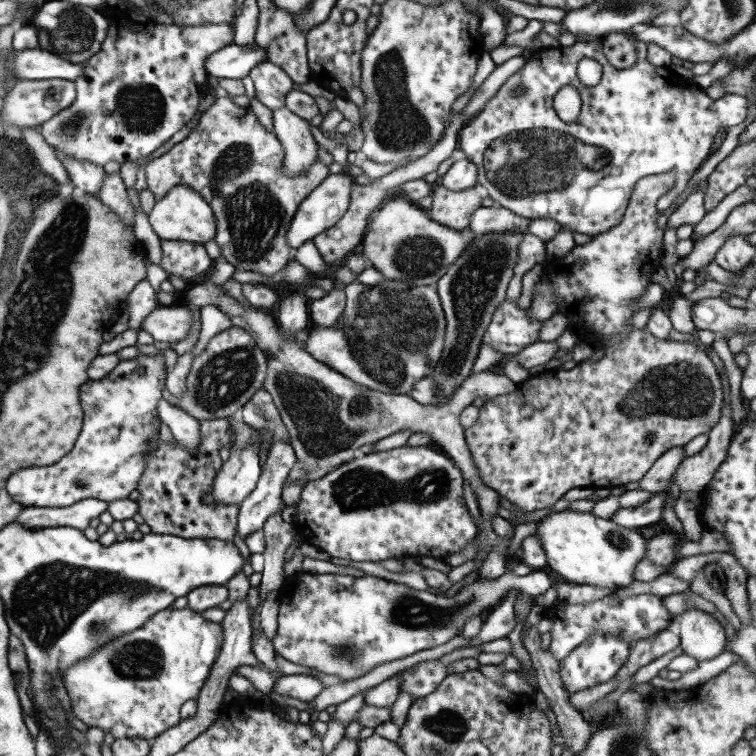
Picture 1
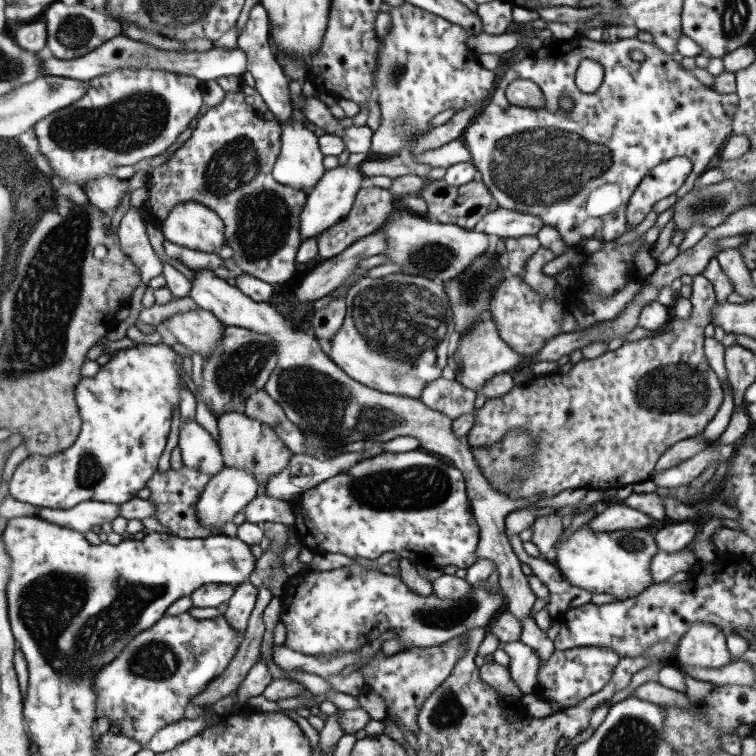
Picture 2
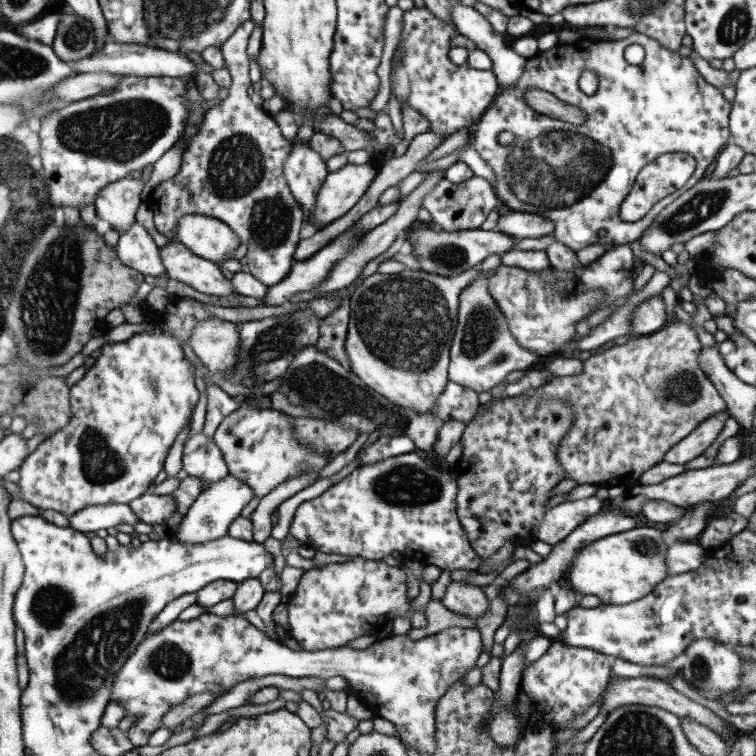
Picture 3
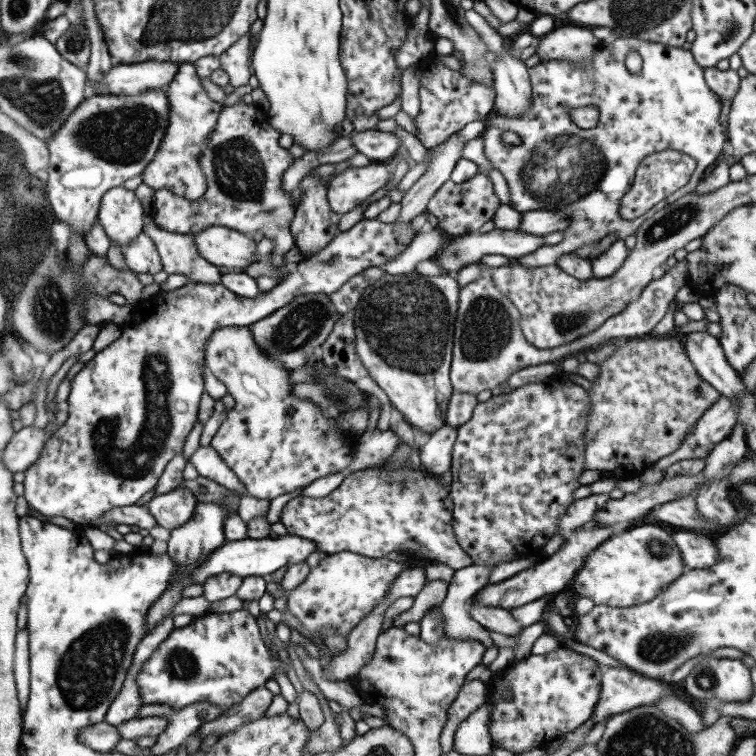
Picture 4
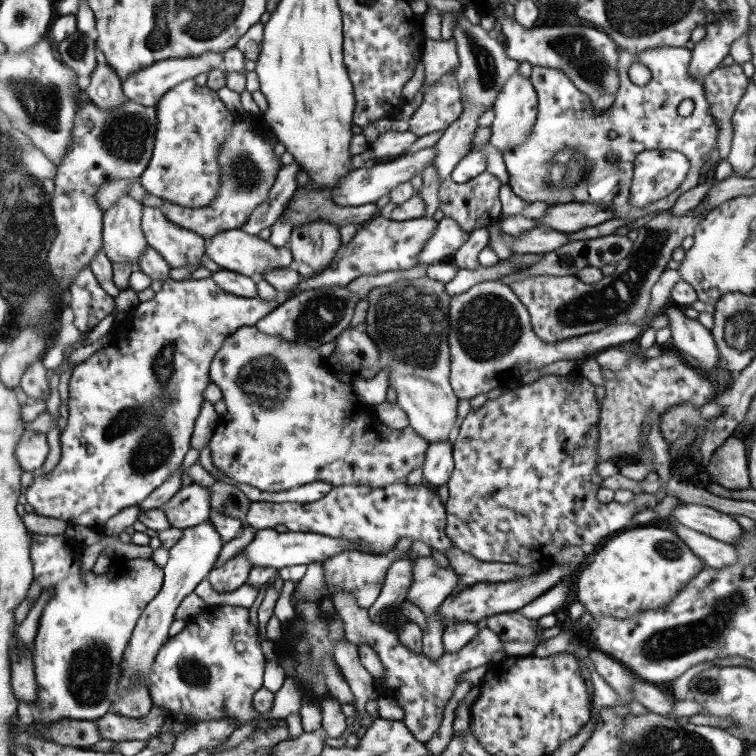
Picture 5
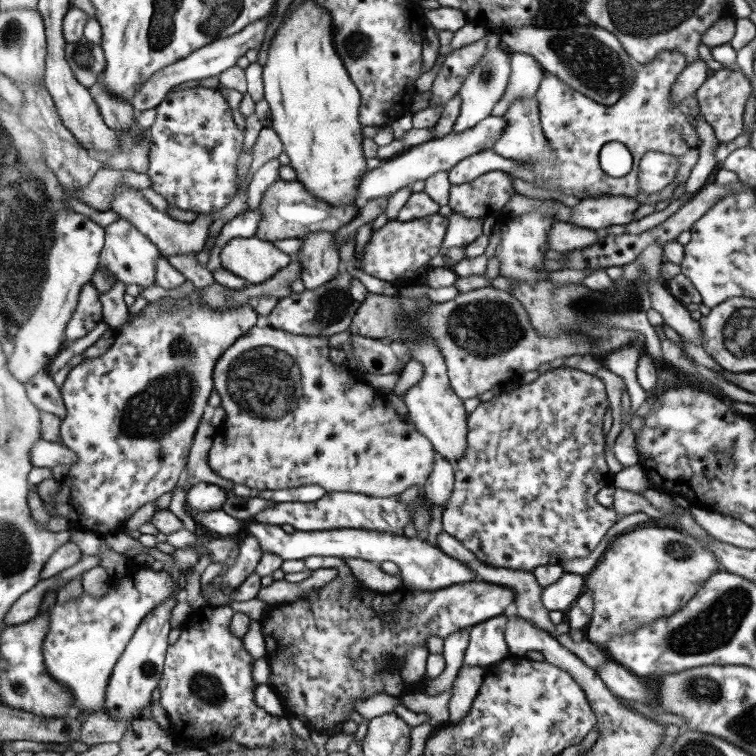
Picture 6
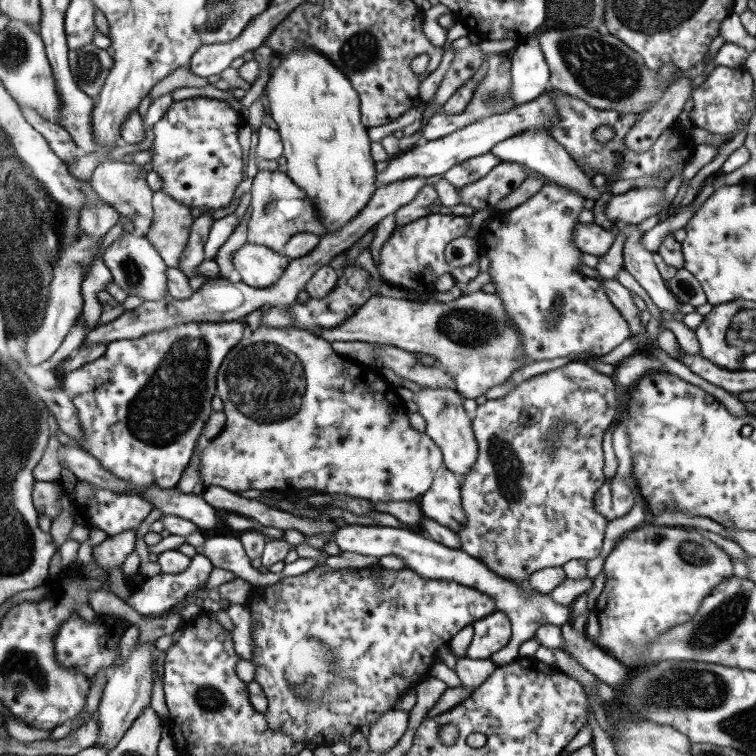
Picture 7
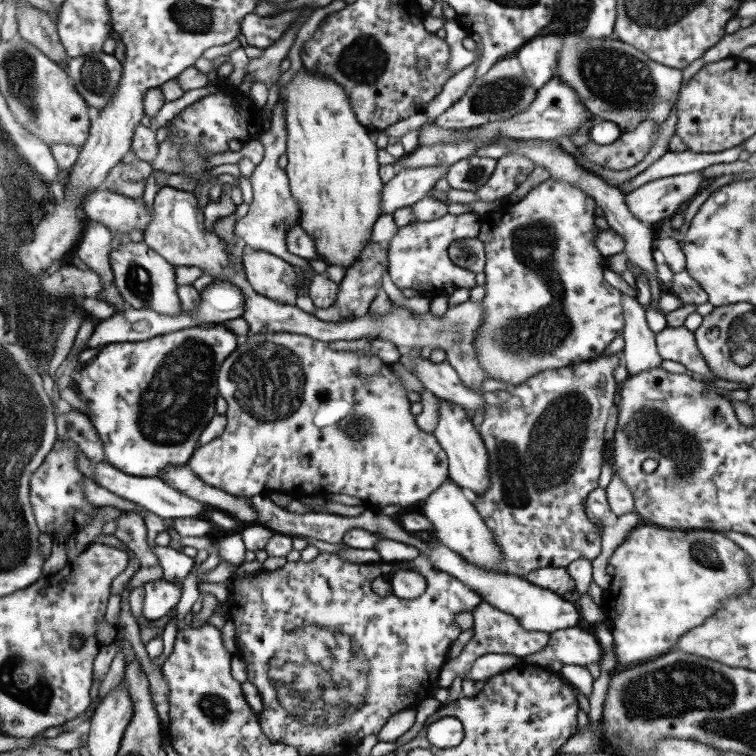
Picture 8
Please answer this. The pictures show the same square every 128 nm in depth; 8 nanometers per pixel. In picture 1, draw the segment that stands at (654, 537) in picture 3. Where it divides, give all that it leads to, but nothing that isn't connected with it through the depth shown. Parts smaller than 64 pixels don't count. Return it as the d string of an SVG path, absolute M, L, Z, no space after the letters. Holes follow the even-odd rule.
M566 509L552 512L542 519L535 536L544 548L547 557L546 569L561 580L574 584L590 584L602 588L619 589L629 586L634 580L636 566L646 556L646 540L636 530L617 526L610 519L599 518L593 513Z

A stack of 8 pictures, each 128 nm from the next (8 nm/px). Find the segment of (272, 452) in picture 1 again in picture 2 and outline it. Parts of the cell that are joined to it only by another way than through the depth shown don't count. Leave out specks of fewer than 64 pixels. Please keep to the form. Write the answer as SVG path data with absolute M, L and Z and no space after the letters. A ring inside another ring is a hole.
M266 491L258 493L243 511L245 521L258 526L264 522L278 522L293 527L295 525L294 504L270 497Z

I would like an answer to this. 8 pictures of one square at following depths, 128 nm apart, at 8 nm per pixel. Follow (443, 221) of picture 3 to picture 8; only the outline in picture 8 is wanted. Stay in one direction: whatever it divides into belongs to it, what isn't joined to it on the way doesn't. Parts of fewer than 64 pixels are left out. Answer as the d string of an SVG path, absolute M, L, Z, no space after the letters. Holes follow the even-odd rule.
M504 154L497 159L494 172L486 184L476 189L477 200L492 202L508 197L528 178L534 168L534 162L522 154Z

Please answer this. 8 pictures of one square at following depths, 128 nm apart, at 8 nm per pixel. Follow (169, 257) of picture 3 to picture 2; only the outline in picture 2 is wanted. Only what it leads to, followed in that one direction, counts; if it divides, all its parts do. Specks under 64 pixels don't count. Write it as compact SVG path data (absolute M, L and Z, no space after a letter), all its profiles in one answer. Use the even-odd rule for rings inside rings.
M192 270L194 279L191 282L190 298L200 306L201 309L212 312L216 318L219 318L227 326L239 326L248 328L254 332L262 334L270 334L274 340L276 358L278 363L272 371L270 378L264 385L264 391L282 408L285 416L303 433L305 437L304 448L305 452L317 460L329 460L329 451L336 451L342 446L350 446L358 441L374 441L375 443L386 443L398 436L412 436L418 438L420 449L429 452L430 454L444 457L450 461L455 468L461 471L465 480L465 486L471 510L479 527L479 542L476 547L477 558L488 558L496 564L499 574L501 590L505 595L505 609L510 611L518 620L522 620L522 636L520 641L528 644L532 650L536 650L540 662L546 662L550 658L550 654L554 652L554 642L548 638L546 631L541 630L534 617L532 616L532 606L537 596L532 592L529 581L526 575L520 569L520 561L513 551L509 538L505 533L505 518L511 512L520 510L529 505L533 505L539 501L540 496L528 498L528 500L514 500L508 495L503 495L488 483L476 463L474 454L470 445L455 436L452 426L453 420L446 417L446 414L427 408L420 400L409 398L408 396L397 396L397 394L388 394L368 388L365 384L350 378L344 370L334 360L330 360L330 356L322 348L320 341L308 329L298 330L293 329L288 325L286 318L278 313L270 302L261 303L254 302L250 296L246 296L238 287L230 285L226 280L216 276L212 270Z

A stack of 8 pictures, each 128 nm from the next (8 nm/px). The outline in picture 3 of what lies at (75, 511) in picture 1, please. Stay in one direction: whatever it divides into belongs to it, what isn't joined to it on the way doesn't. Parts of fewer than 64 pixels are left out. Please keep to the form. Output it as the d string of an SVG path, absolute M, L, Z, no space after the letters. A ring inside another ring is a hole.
M118 503L94 504L68 517L73 530L88 533L107 530L119 524L135 526L140 518L132 512L130 505Z

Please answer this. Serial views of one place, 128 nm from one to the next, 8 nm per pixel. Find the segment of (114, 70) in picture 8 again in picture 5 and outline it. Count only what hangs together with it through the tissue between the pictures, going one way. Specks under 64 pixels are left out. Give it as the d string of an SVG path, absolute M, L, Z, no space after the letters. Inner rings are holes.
M74 31L58 43L58 58L70 66L78 76L92 76L97 64L95 40L82 31Z

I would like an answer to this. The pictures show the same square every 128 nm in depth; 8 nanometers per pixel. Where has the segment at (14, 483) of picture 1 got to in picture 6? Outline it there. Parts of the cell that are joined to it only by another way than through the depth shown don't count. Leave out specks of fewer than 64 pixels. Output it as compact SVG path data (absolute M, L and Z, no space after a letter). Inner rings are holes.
M440 213L411 221L388 221L379 230L372 233L370 241L366 244L360 261L360 266L366 274L376 276L394 284L402 283L403 279L425 266L441 250L444 235L448 229L448 218ZM174 254L174 256L167 257L167 259L174 268L178 269L178 272L181 272L185 276L185 280L192 282L194 291L184 296L184 298L172 299L167 297L149 302L143 308L142 311L144 313L142 315L134 317L128 323L124 323L119 331L116 331L114 343L104 354L95 358L85 357L80 364L70 370L62 384L60 400L63 400L67 411L67 415L61 424L62 441L64 445L70 448L71 452L77 455L77 460L71 466L70 472L58 482L58 489L55 494L52 494L52 500L50 502L43 501L44 510L50 515L60 514L60 516L66 518L64 506L68 504L76 512L76 516L78 516L75 523L76 526L83 530L101 534L104 537L121 530L129 520L129 517L132 517L144 504L156 501L158 497L165 493L174 491L176 484L178 484L180 474L182 474L182 470L187 466L192 440L196 435L199 423L203 417L204 409L209 402L210 393L214 390L214 365L218 362L222 354L224 354L224 351L231 344L234 344L234 341L238 337L242 336L246 331L249 331L256 324L258 317L255 307L252 307L248 302L244 303L244 305L238 305L238 307L222 307L222 309L210 309L208 305L204 305L204 301L202 301L202 290L208 288L208 286L212 286L215 280L212 272L208 272L206 266L204 267L197 262L196 254Z

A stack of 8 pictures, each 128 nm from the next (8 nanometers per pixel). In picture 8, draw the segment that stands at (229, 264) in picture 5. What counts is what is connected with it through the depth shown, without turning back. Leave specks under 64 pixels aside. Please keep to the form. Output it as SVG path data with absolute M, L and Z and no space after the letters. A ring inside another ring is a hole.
M246 250L243 270L250 286L261 295L279 303L296 304L298 280L294 266L266 251Z

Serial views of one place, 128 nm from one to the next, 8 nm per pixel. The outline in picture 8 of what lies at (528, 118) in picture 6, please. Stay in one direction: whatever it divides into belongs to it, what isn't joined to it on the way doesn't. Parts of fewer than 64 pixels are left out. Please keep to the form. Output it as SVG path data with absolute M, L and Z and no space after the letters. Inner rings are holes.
M529 139L528 141L514 143L514 145L508 143L496 145L496 143L492 143L490 146L482 146L482 150L480 150L480 152L475 152L474 155L480 154L480 157L499 159L502 158L504 154L510 153L522 154L522 156L530 158L535 166L546 168L546 170L550 172L552 178L566 180L566 182L574 184L578 189L587 193L587 196L590 196L590 198L594 200L594 203L602 208L610 229L616 231L624 238L624 242L626 242L624 254L626 254L626 258L628 258L627 262L629 268L632 268L636 273L646 276L646 278L656 278L656 263L652 258L654 243L656 242L656 233L649 224L638 220L636 216L628 210L628 206L626 206L626 202L624 201L626 195L622 194L619 187L613 187L598 175L594 175L594 173L582 169L580 164L576 162L576 158L560 147L558 140L542 141L539 139Z

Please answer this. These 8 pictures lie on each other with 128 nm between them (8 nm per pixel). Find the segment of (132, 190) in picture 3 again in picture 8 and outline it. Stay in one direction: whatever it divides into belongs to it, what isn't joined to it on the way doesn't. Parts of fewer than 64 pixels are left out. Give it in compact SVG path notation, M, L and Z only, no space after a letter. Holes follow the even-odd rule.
M131 241L120 249L112 249L110 266L114 274L114 284L130 308L150 307L166 315L178 315L183 310L178 296L178 282L175 280L175 266L172 266L160 253L148 247L144 241Z

